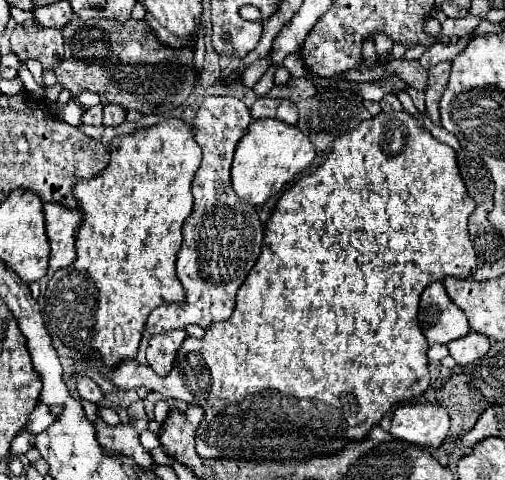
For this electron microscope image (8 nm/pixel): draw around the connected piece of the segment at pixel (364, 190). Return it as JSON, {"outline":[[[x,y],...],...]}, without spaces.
{"outline":[[[379,112],[377,116],[361,122],[355,130],[341,134],[335,140],[335,148],[329,158],[309,176],[301,176],[289,190],[279,198],[273,216],[265,224],[265,238],[261,256],[245,278],[243,286],[237,292],[237,306],[233,316],[225,322],[213,322],[203,338],[187,336],[183,346],[177,352],[173,362],[173,370],[169,376],[161,378],[153,374],[149,366],[141,366],[135,360],[123,360],[113,368],[99,358],[97,352],[81,356],[89,368],[97,370],[103,378],[107,378],[119,390],[131,390],[145,386],[153,392],[163,394],[165,398],[185,400],[187,404],[197,404],[205,410],[205,420],[197,430],[197,452],[203,458],[243,458],[243,460],[303,460],[313,456],[315,452],[335,452],[349,440],[361,440],[369,434],[371,426],[381,420],[381,416],[393,410],[399,402],[411,400],[423,394],[429,386],[429,370],[427,370],[427,340],[417,324],[417,308],[419,296],[427,288],[427,284],[443,280],[445,276],[469,278],[471,270],[477,266],[477,254],[471,246],[467,220],[475,210],[475,200],[467,194],[463,186],[463,178],[457,166],[457,154],[453,148],[441,144],[433,138],[433,134],[423,126],[421,118],[411,116],[409,112]]]}

